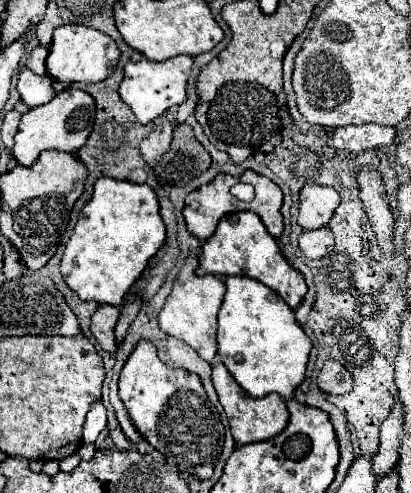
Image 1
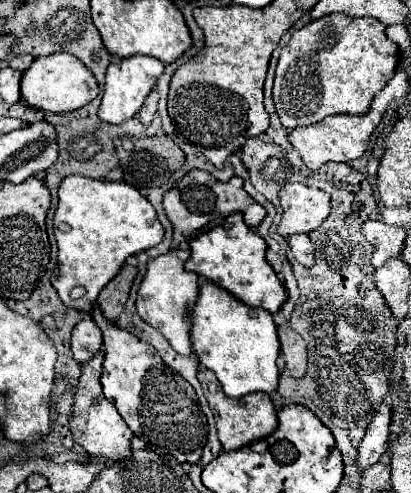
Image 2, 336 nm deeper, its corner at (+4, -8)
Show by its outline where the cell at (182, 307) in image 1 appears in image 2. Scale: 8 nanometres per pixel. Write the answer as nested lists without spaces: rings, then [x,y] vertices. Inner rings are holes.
[[[169,250],[163,256],[157,256],[153,260],[149,260],[147,264],[147,274],[139,286],[139,294],[137,294],[137,314],[151,324],[153,328],[157,328],[167,340],[169,344],[183,356],[191,356],[193,354],[193,342],[189,340],[189,328],[193,322],[193,304],[197,304],[197,274],[187,272],[183,268],[185,260],[189,258],[189,250]]]

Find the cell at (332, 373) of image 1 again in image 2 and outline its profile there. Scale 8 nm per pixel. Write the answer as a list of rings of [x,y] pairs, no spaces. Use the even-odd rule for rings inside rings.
[[[279,328],[279,342],[281,342],[281,354],[285,358],[285,364],[295,378],[303,378],[307,372],[307,344],[301,336],[297,336],[295,330],[281,330]]]

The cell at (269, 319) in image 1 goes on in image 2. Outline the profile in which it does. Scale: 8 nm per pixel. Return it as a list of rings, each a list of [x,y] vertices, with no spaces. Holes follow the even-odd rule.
[[[203,282],[199,300],[193,308],[191,340],[199,362],[217,374],[227,396],[241,398],[251,392],[271,394],[277,390],[281,374],[277,358],[281,354],[281,344],[271,312],[249,308],[217,284]]]

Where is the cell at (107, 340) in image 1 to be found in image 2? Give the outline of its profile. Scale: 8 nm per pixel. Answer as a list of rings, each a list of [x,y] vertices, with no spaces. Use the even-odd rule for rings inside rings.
[[[85,318],[73,328],[71,350],[77,362],[85,364],[85,360],[91,360],[93,354],[101,350],[101,346],[103,346],[103,336],[93,318]]]

